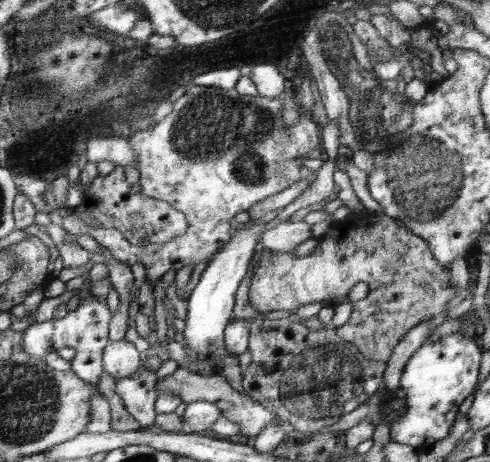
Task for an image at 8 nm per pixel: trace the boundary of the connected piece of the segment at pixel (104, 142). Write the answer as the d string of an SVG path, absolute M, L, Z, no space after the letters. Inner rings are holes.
M94 134L86 143L86 158L88 161L98 164L102 160L108 160L115 166L135 166L137 160L133 155L129 137L99 136Z

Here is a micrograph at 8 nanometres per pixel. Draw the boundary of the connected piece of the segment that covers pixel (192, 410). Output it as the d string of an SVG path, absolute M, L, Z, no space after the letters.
M197 400L185 403L182 418L189 432L212 435L212 425L221 415L217 403Z

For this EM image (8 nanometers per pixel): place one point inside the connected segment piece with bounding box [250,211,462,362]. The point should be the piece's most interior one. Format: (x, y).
(407, 285)

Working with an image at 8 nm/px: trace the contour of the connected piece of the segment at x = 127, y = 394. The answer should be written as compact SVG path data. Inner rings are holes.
M140 367L136 373L126 379L116 381L115 390L123 400L126 410L142 426L141 430L156 430L158 411L155 402L158 398L159 379L156 373Z

